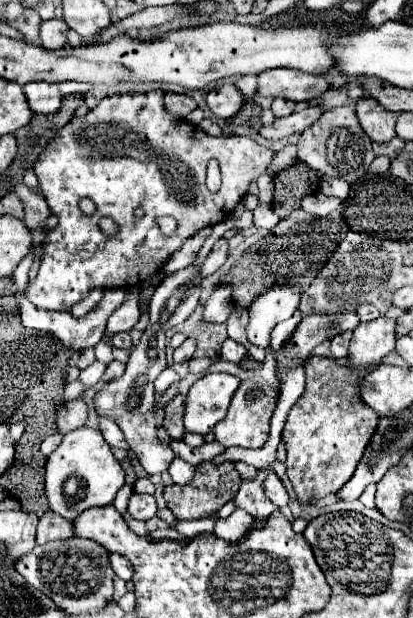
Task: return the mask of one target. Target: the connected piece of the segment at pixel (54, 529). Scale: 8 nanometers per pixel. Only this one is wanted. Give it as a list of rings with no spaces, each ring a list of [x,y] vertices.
[[[47,511],[41,517],[41,521],[37,525],[37,543],[39,545],[45,545],[49,541],[65,541],[65,539],[71,539],[71,537],[75,537],[71,521],[63,519],[63,517],[59,517],[51,511]]]

